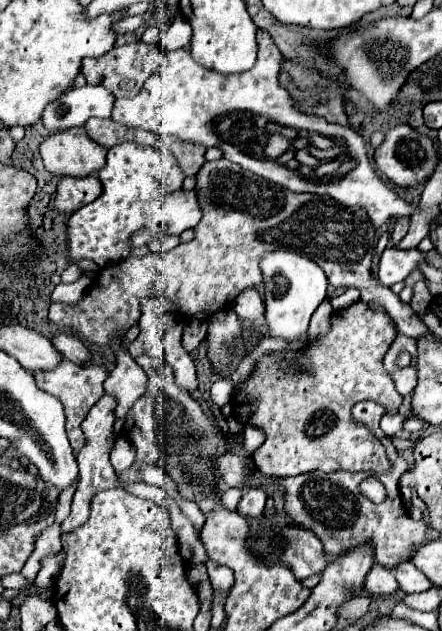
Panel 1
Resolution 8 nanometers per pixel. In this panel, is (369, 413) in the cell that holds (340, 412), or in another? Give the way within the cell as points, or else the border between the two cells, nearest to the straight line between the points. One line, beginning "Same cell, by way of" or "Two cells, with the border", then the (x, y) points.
Two cells, with the border (392, 463), (380, 440), (364, 425), (357, 423), (351, 417), (352, 408), (357, 403), (363, 401), (377, 402), (389, 411)

